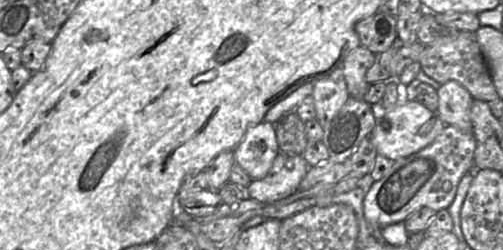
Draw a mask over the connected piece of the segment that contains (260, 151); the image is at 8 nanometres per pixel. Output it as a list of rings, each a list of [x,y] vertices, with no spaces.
[[[264,121],[248,128],[244,138],[233,149],[235,163],[240,165],[252,180],[260,180],[268,174],[279,152],[275,126]]]

